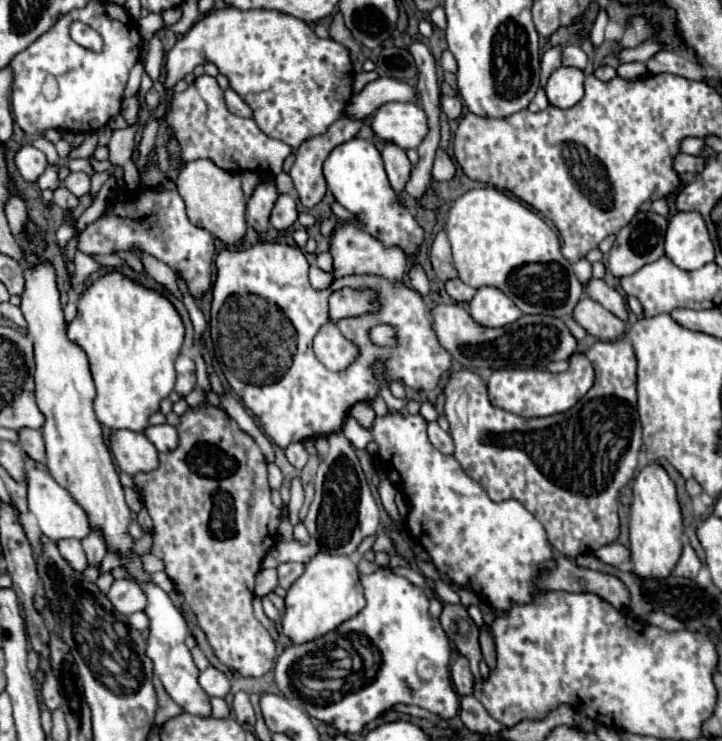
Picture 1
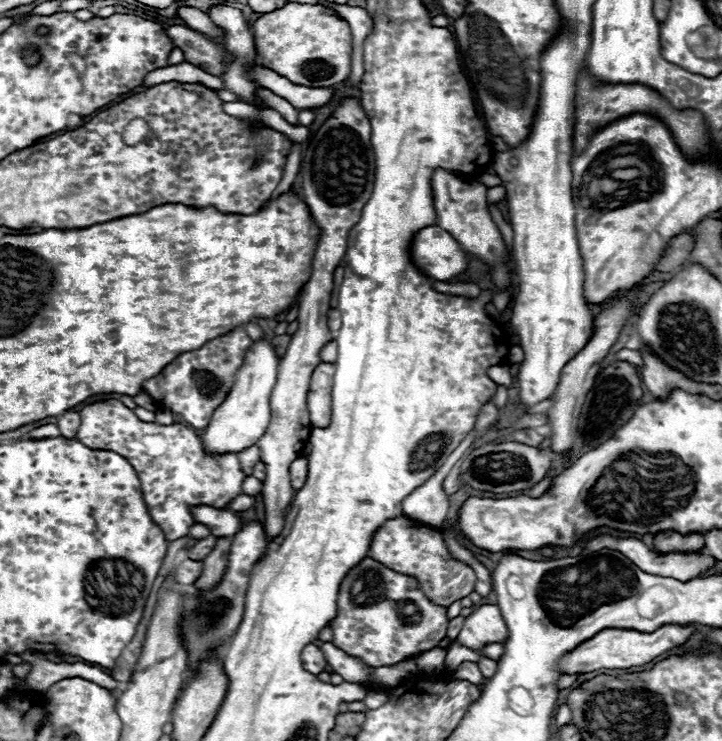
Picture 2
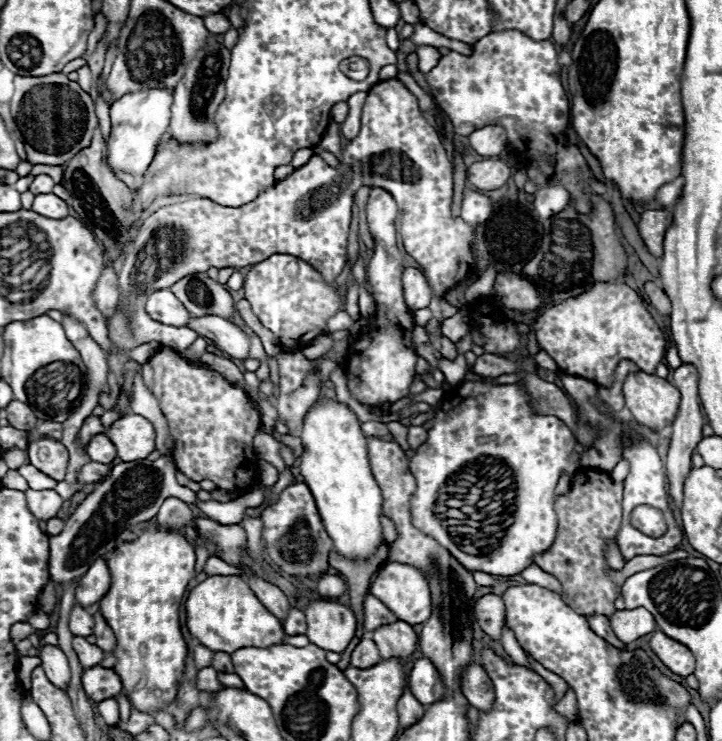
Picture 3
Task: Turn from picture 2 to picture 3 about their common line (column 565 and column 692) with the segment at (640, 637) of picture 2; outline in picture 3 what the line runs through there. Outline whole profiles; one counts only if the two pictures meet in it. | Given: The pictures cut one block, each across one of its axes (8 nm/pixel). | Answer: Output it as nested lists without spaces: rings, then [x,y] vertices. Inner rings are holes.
[[[654,632],[650,640],[650,648],[670,672],[682,678],[694,672],[694,656],[692,652],[688,652],[688,648],[684,648],[684,644],[676,644],[676,640],[664,636],[662,632]]]

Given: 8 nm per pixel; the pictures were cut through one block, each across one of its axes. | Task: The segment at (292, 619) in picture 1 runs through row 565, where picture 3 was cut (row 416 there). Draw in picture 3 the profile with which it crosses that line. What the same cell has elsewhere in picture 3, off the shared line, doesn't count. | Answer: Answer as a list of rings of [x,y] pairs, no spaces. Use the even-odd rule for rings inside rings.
[[[328,400],[326,404],[318,404],[308,410],[300,438],[304,444],[300,464],[302,476],[316,498],[322,524],[334,542],[334,550],[348,560],[372,558],[384,542],[380,526],[382,496],[370,472],[368,440],[360,430],[360,422],[348,406]]]

